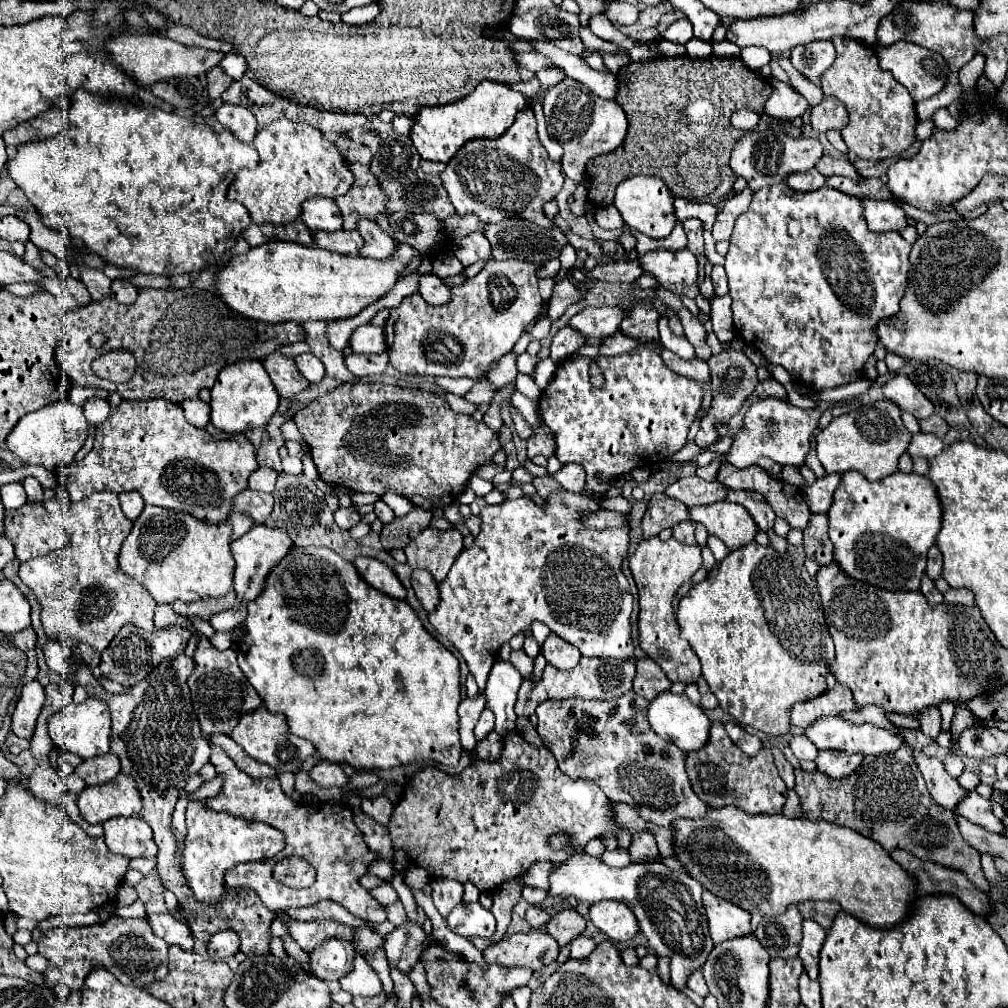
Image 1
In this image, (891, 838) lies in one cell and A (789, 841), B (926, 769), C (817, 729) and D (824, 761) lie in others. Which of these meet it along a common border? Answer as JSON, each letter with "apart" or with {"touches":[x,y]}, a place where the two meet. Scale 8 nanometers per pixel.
{"A":{"touches":[850,829]},"B":{"touches":[926,785]},"C":{"touches":[885,753]},"D":{"touches":[842,777]}}

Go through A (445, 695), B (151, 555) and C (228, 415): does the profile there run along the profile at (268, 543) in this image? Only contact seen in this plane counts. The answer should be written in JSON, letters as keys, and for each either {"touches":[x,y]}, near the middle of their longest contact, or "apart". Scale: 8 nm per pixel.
{"A":{"touches":[263,584]},"B":{"touches":[234,564]},"C":"apart"}

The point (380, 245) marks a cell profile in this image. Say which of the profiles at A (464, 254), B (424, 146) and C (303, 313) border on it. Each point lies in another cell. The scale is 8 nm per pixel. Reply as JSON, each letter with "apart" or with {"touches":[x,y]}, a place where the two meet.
{"A":"apart","B":"apart","C":{"touches":[378,258]}}

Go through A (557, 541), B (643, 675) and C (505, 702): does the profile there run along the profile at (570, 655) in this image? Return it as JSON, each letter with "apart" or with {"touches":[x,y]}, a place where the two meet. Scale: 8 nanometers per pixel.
{"A":{"touches":[568,642]},"B":"apart","C":"apart"}

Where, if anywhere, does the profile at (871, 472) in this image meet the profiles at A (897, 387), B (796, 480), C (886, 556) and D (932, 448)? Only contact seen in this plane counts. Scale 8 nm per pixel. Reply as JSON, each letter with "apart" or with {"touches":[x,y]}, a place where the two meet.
{"A":{"touches":[893,402]},"B":"apart","C":{"touches":[868,478]},"D":{"touches":[909,443]}}

